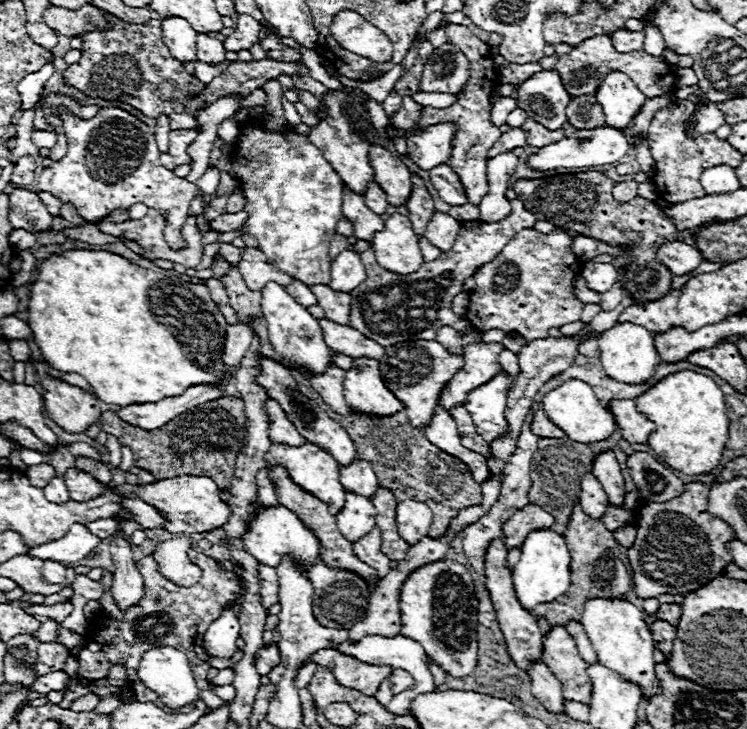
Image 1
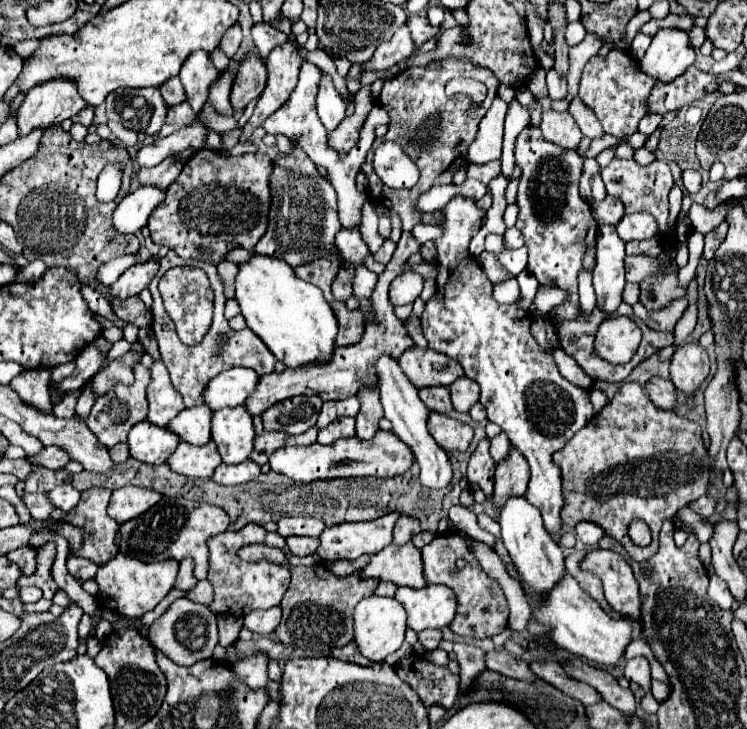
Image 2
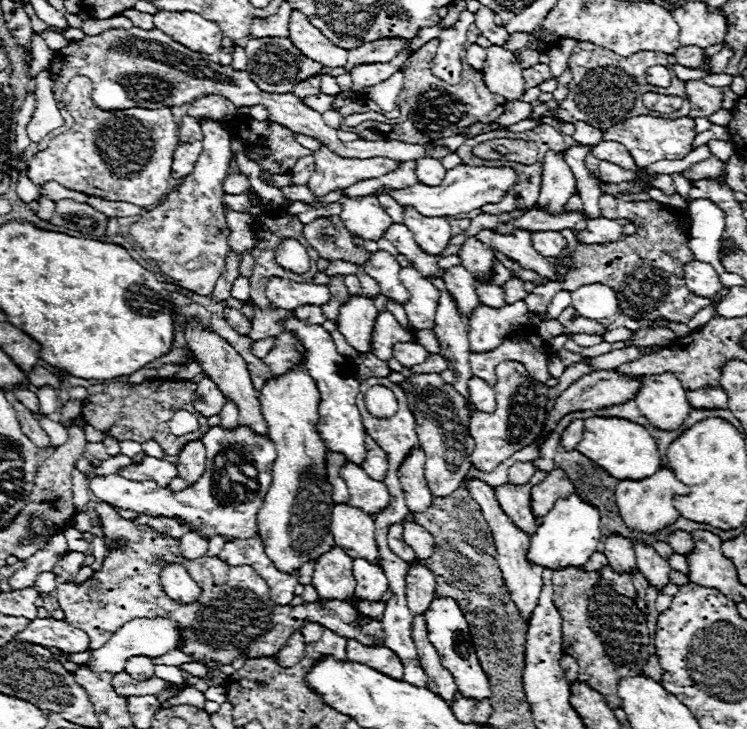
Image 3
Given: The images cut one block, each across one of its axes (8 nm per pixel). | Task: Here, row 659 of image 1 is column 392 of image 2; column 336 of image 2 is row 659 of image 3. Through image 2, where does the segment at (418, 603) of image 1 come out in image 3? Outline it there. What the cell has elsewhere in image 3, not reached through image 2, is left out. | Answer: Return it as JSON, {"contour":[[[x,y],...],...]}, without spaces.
{"contour":[[[434,598],[434,602],[430,602],[430,608],[424,614],[426,618],[426,626],[428,626],[428,636],[432,646],[438,650],[438,656],[442,658],[442,664],[450,670],[458,690],[466,696],[466,698],[490,698],[490,684],[488,678],[476,658],[476,650],[470,638],[470,628],[468,622],[458,606],[458,602],[454,602],[454,598]]]}

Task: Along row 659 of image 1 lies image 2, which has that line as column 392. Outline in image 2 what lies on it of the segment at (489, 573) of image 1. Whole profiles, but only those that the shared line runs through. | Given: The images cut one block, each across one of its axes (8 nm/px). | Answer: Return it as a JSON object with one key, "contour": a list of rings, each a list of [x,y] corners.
{"contour":[[[394,512],[394,514],[384,514],[374,522],[330,526],[322,532],[316,554],[324,562],[354,560],[366,552],[376,554],[392,542],[392,530],[398,518],[400,514]]]}

